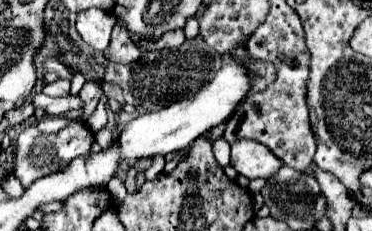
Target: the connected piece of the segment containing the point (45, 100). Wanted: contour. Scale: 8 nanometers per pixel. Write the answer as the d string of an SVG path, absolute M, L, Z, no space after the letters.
M36 93L34 95L34 107L42 107L48 115L66 115L70 111L78 111L84 107L82 99L80 97L72 97L72 95L66 95L66 97L48 97L44 93Z

